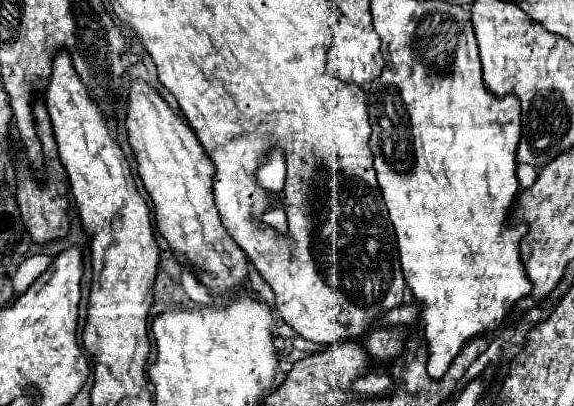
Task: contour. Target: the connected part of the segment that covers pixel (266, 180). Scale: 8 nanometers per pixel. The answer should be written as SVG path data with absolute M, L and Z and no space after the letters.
M278 150L270 152L270 158L264 166L258 168L258 182L262 188L270 190L272 194L278 194L284 186L284 176L286 176L286 164L284 164L284 154Z

